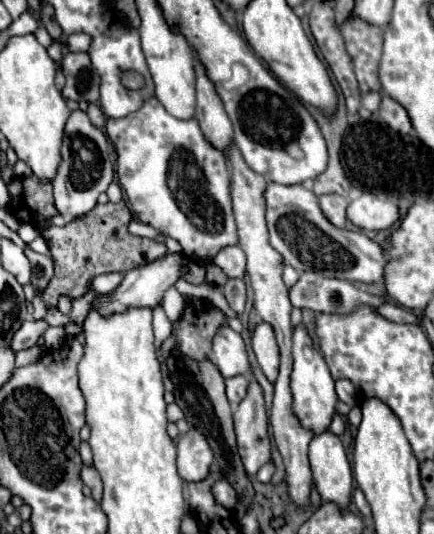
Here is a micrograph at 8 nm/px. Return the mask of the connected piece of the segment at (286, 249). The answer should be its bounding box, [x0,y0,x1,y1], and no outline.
[264,183,388,283]

